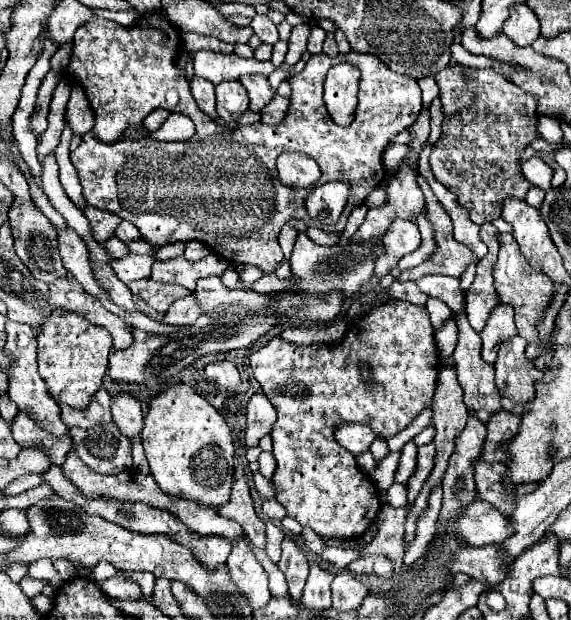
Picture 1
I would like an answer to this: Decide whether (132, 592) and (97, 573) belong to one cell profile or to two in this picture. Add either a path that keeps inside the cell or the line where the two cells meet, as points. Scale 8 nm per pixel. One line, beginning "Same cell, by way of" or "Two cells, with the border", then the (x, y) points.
Two cells, with the border (99, 584), (100, 582), (104, 582), (104, 580), (107, 580), (108, 578), (115, 576), (119, 571)

